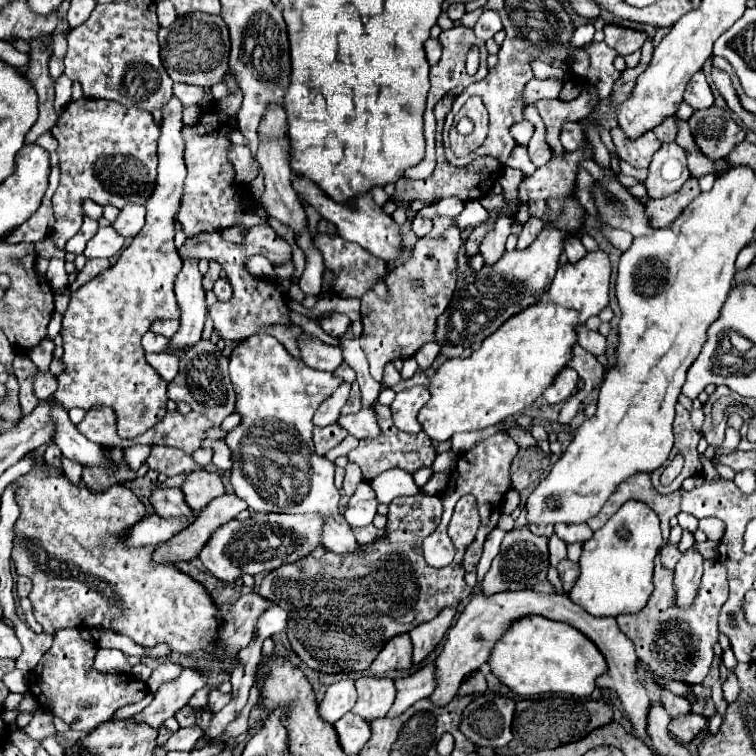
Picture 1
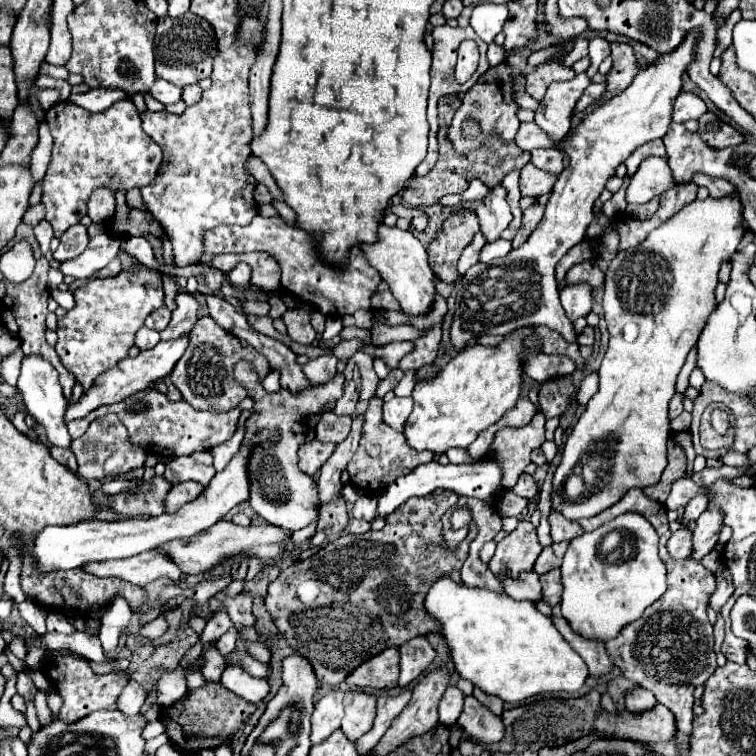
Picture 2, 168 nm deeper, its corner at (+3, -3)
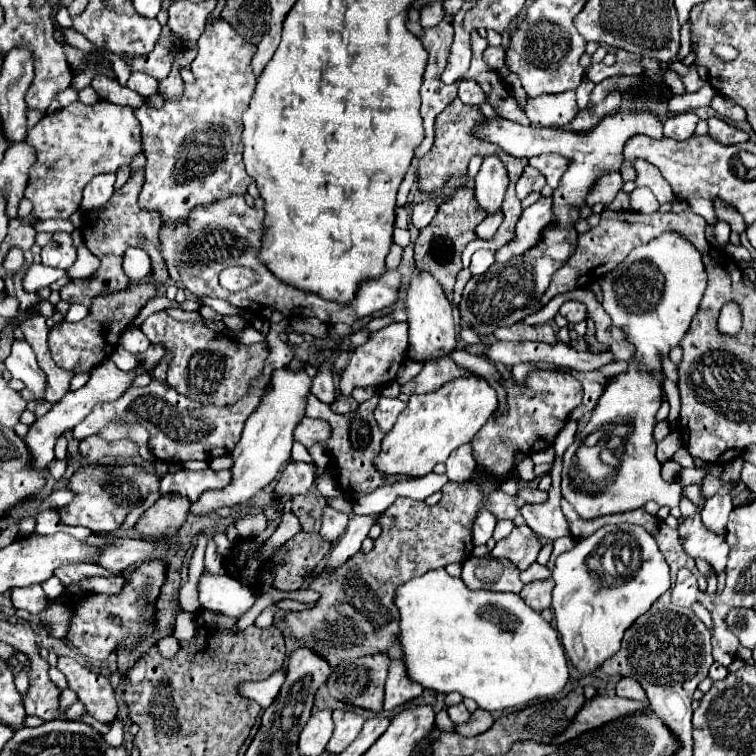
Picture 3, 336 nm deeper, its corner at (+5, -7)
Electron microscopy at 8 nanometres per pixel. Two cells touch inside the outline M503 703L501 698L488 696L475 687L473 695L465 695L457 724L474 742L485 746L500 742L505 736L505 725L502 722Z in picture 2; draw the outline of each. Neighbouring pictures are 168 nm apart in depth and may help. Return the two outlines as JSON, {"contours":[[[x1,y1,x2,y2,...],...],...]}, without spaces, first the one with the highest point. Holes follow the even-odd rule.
{"contours":[[[476,687,473,690,473,695,475,695,475,698,477,698,477,700,479,700,479,702,481,702,483,706,487,707,490,712,497,716,502,716,504,712,504,702,503,700,501,700,501,698,495,696,488,696,487,694,482,692,481,689]],[[465,695,461,715,457,724,469,735,474,742,485,746,500,742,505,736,505,725,502,716,497,716,483,706,475,695]]]}

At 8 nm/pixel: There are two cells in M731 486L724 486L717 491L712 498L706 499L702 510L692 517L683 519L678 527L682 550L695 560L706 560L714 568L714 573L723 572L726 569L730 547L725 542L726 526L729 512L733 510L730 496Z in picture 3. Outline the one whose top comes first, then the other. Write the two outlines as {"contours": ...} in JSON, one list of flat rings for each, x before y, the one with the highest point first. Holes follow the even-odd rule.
{"contours":[[[724,486,712,498,706,499,702,510,699,512,701,526,712,534,725,535,729,512,733,510,730,496,731,486]],[[700,513,682,520,678,527,682,550,695,560,706,560,714,573,726,569,730,547,724,535,712,534,701,526]]]}

